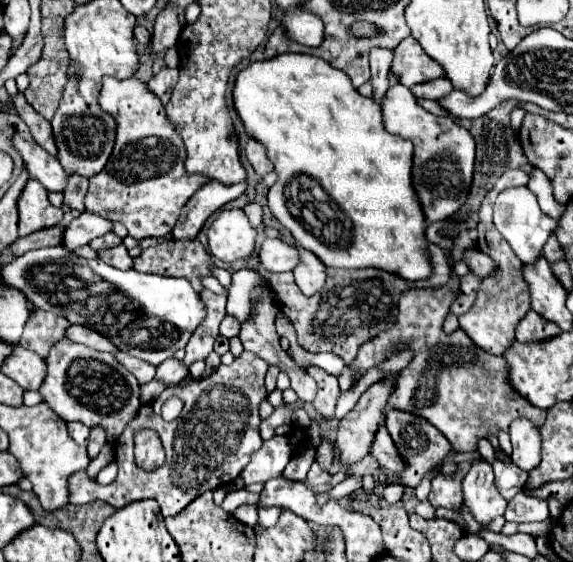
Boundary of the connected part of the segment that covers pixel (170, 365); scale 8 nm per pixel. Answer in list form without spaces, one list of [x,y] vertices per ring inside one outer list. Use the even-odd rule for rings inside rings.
[[[171,357],[169,361],[163,361],[157,367],[155,379],[163,381],[163,383],[169,383],[169,385],[175,385],[175,383],[183,381],[187,375],[189,375],[189,369],[183,365],[183,361],[177,361],[177,359]]]

